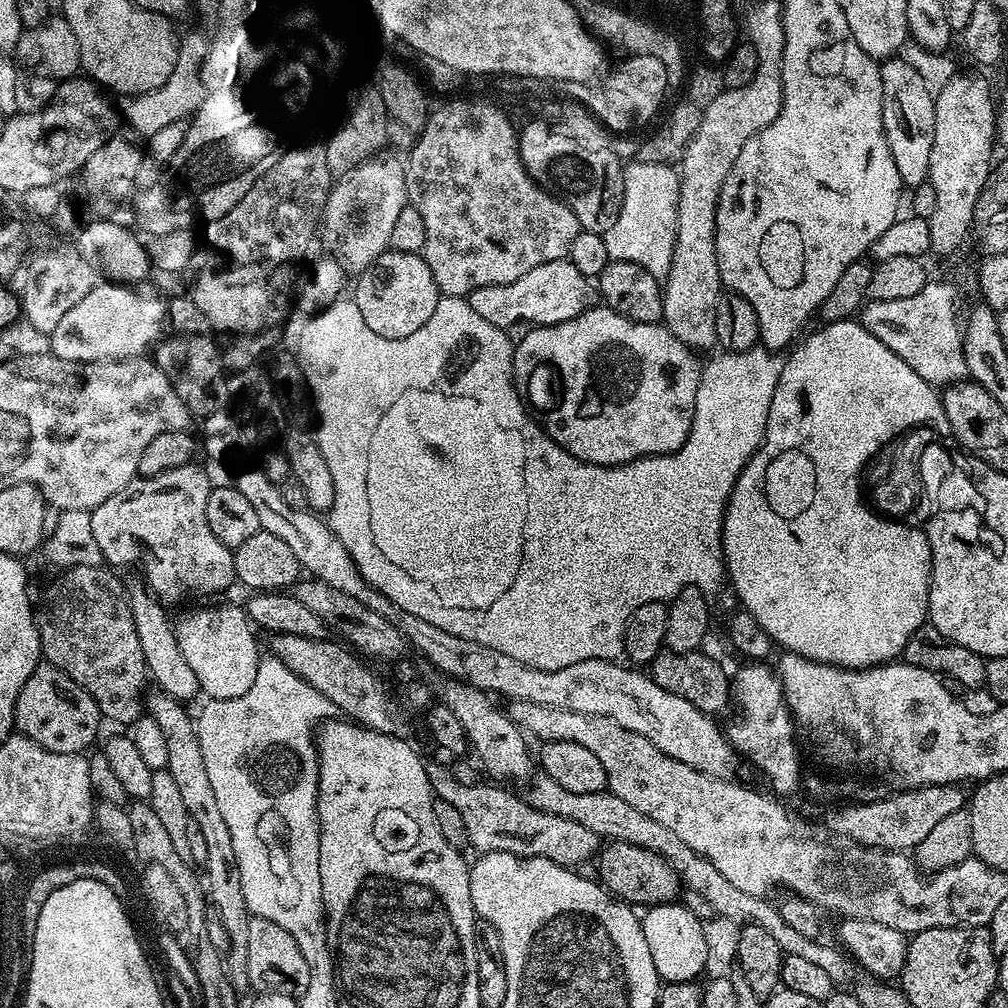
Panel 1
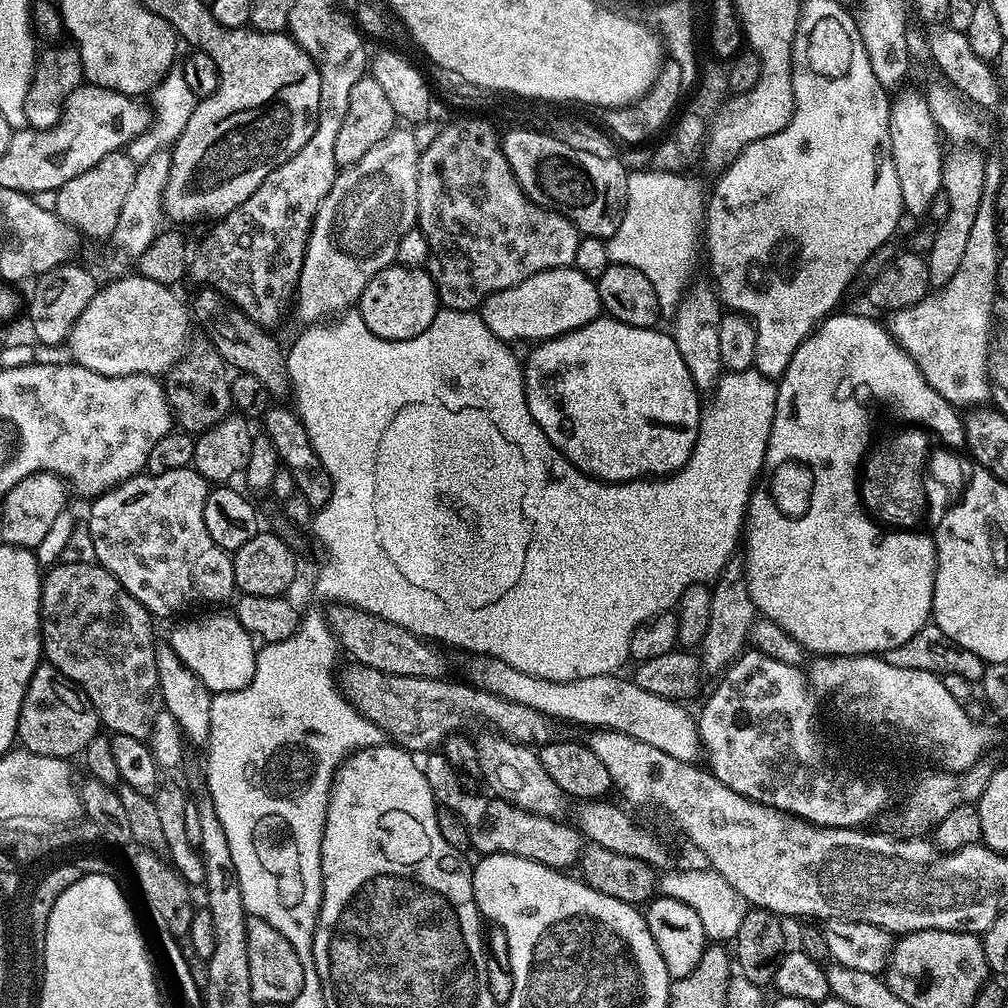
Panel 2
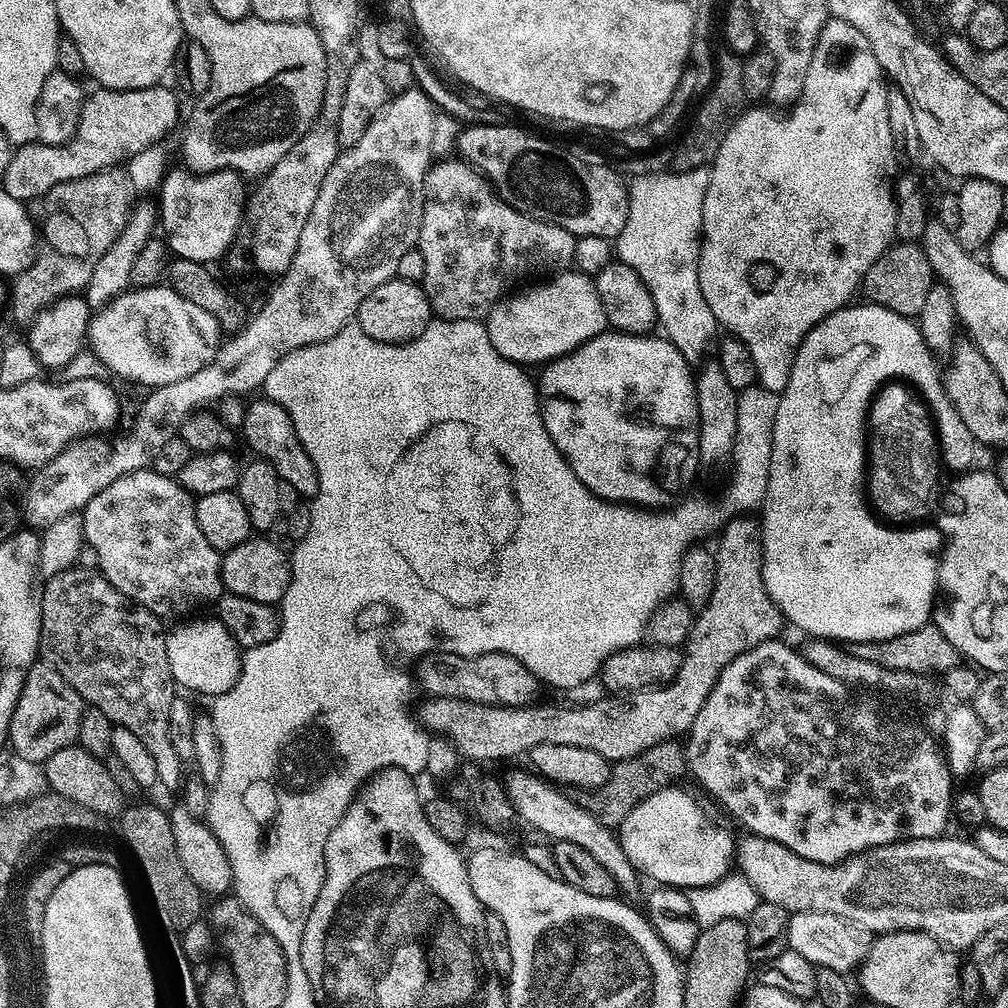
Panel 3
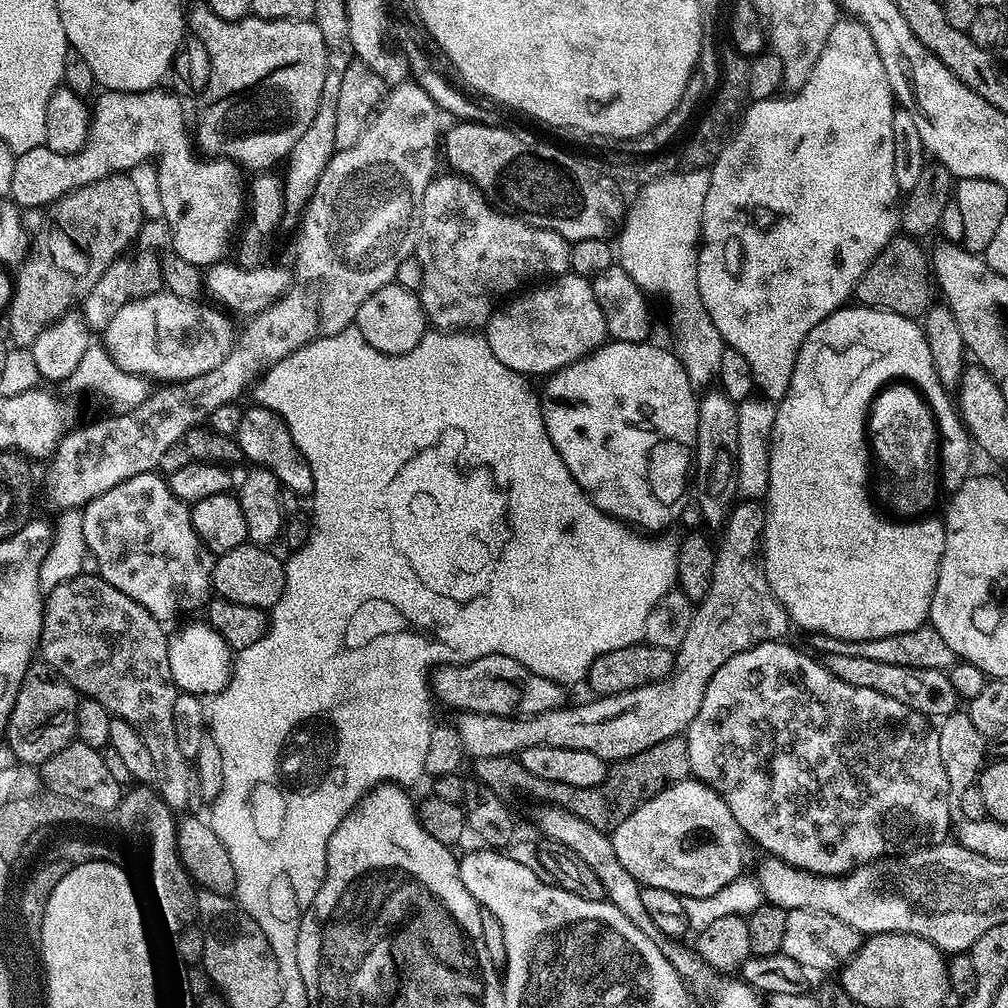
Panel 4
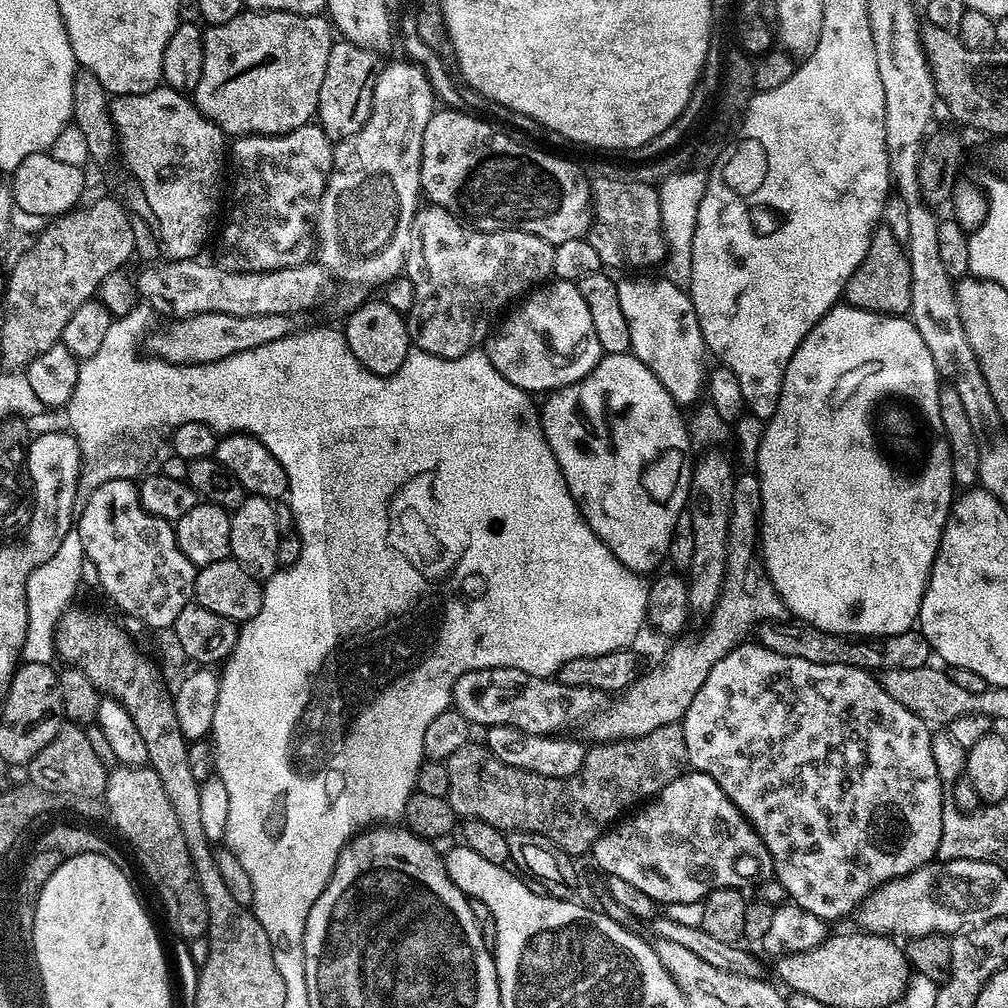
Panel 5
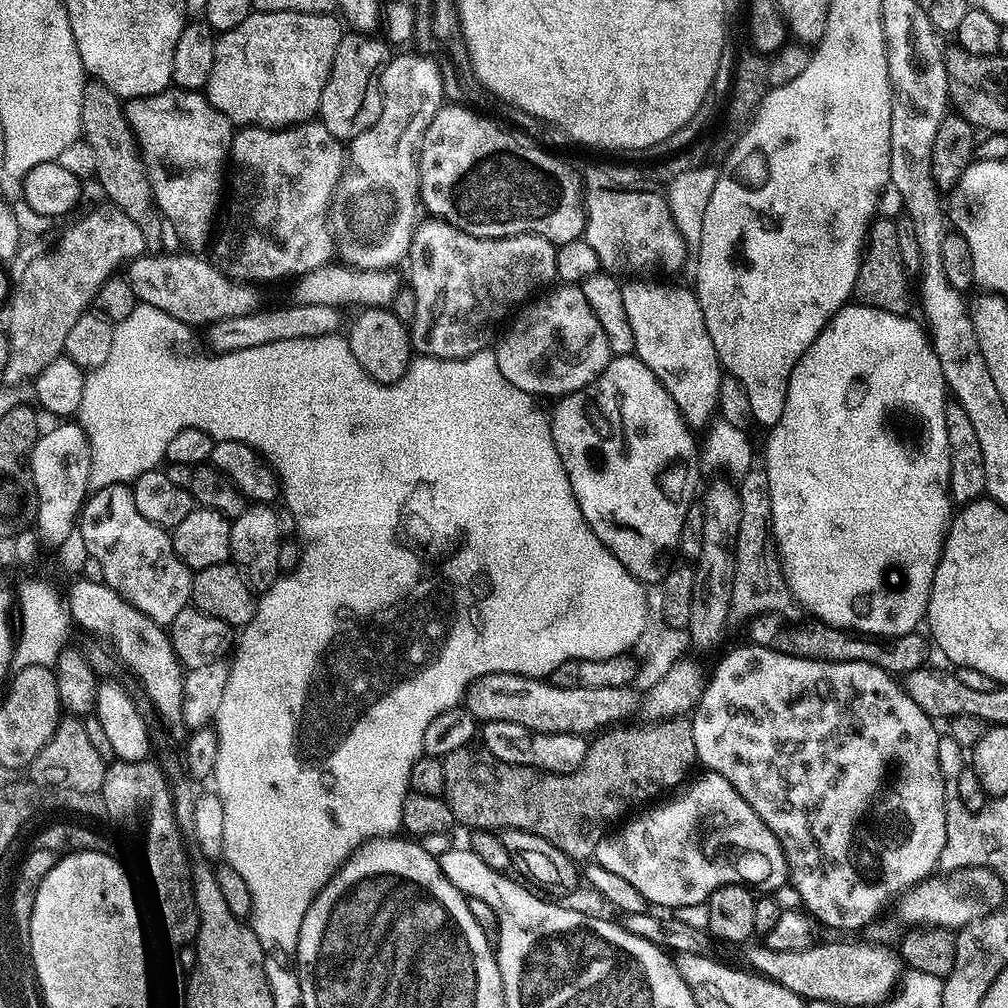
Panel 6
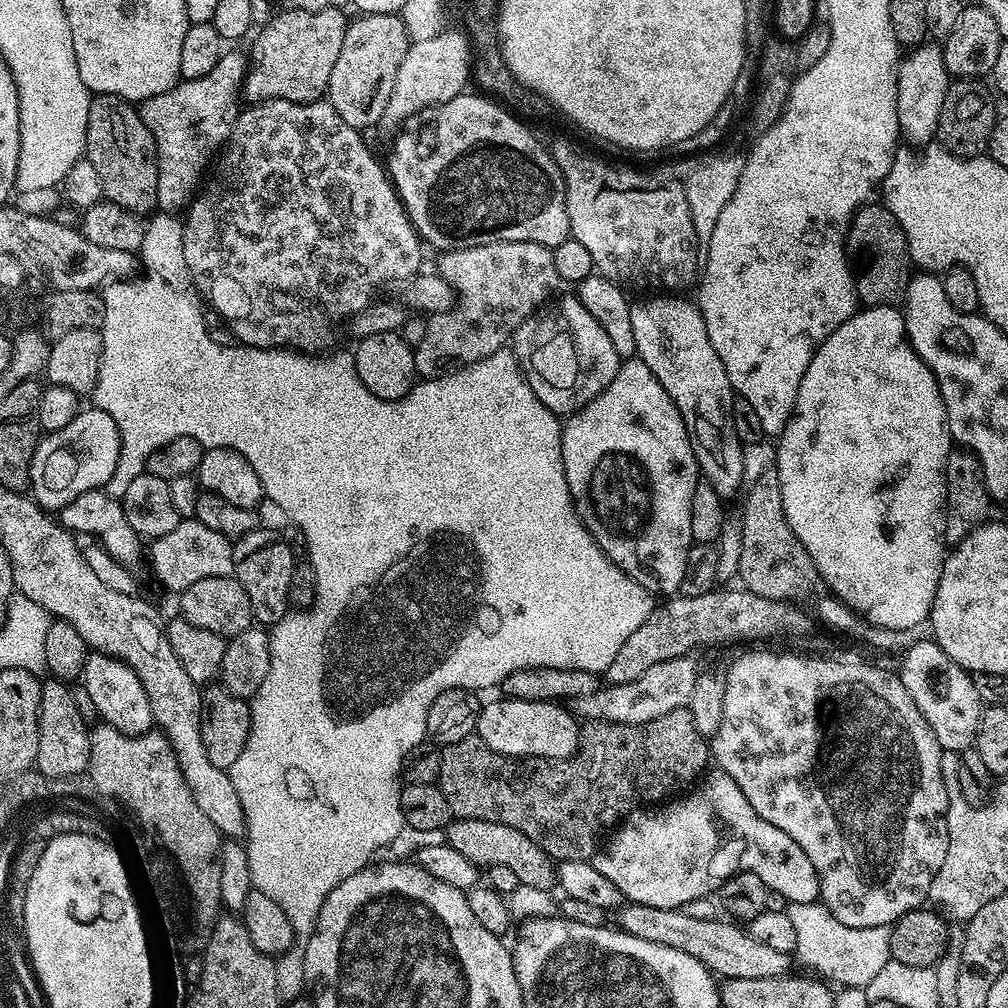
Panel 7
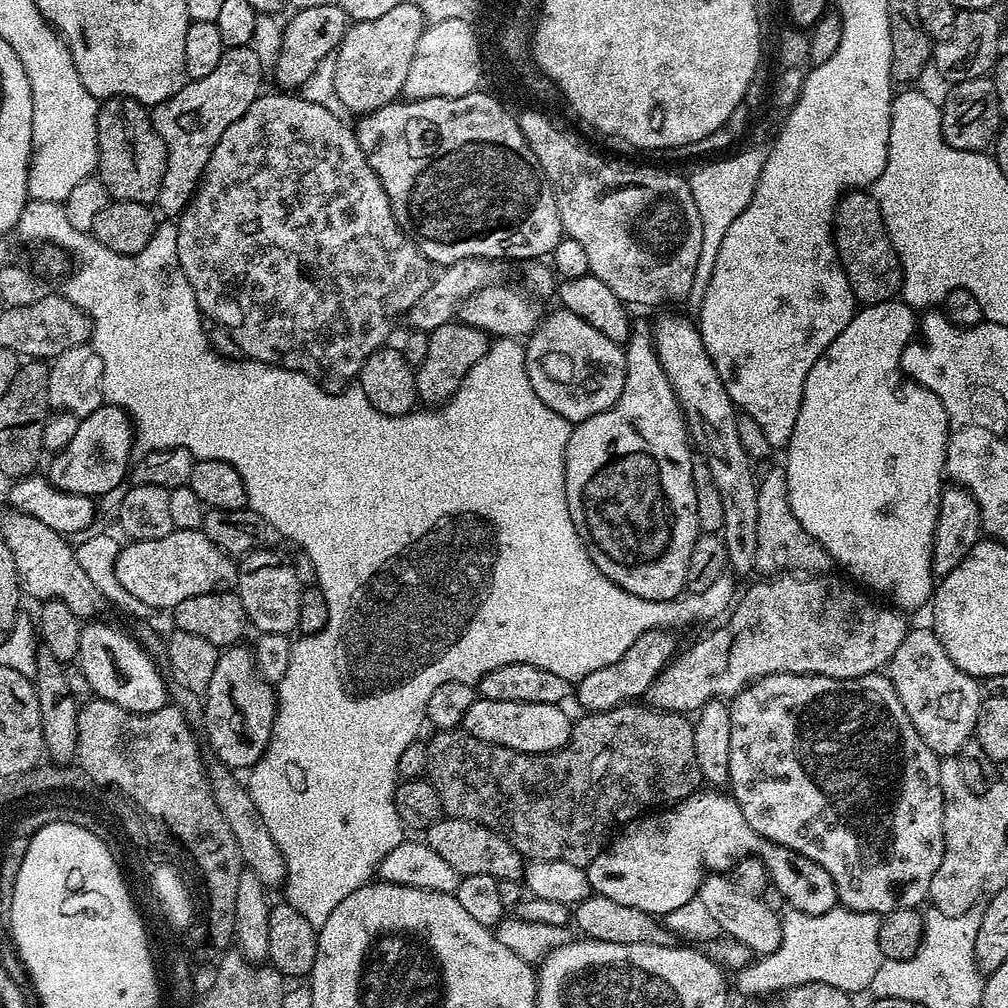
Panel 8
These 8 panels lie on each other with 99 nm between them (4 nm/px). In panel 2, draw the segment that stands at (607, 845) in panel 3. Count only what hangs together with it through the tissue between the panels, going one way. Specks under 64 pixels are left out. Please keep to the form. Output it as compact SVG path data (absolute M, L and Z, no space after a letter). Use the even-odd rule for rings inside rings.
M492 732L484 735L479 737L477 748L485 787L487 784L487 789L497 799L508 801L528 813L561 819L565 815L568 797L542 766L539 753L529 745L514 743Z

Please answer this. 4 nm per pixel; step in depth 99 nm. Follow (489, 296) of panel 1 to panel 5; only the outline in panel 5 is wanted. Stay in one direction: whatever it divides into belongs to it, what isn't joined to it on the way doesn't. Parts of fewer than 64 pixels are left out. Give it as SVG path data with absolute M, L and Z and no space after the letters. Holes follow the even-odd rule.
M553 279L529 291L516 306L489 338L486 347L488 361L506 382L529 394L547 394L568 384L576 384L594 370L602 349L598 334L594 334L594 321L586 307L586 298L582 298L573 281Z

